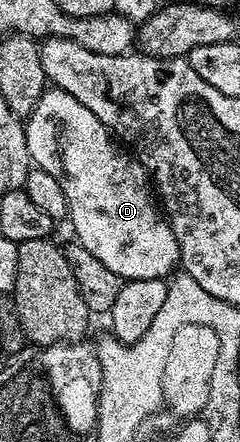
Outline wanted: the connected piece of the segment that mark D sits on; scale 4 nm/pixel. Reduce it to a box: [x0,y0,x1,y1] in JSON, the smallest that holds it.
[22,87,180,281]

